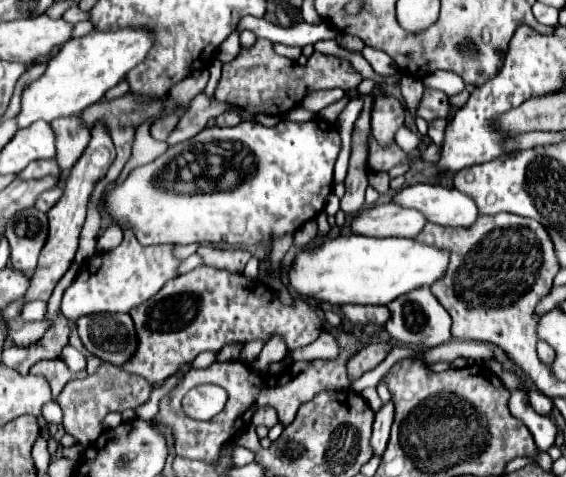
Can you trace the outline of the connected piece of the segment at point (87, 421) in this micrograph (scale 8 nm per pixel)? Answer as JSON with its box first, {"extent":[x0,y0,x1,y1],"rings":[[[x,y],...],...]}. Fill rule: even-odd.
{"extent":[58,362,152,446],"rings":[[[104,362],[96,374],[86,376],[82,380],[70,380],[64,390],[58,396],[58,404],[64,410],[64,428],[68,434],[72,434],[80,444],[90,446],[98,432],[102,430],[102,420],[108,412],[124,412],[128,408],[138,408],[144,402],[148,402],[152,392],[152,384],[146,378],[140,378],[138,374],[130,374],[122,370],[120,366],[112,366],[110,362]]]}

